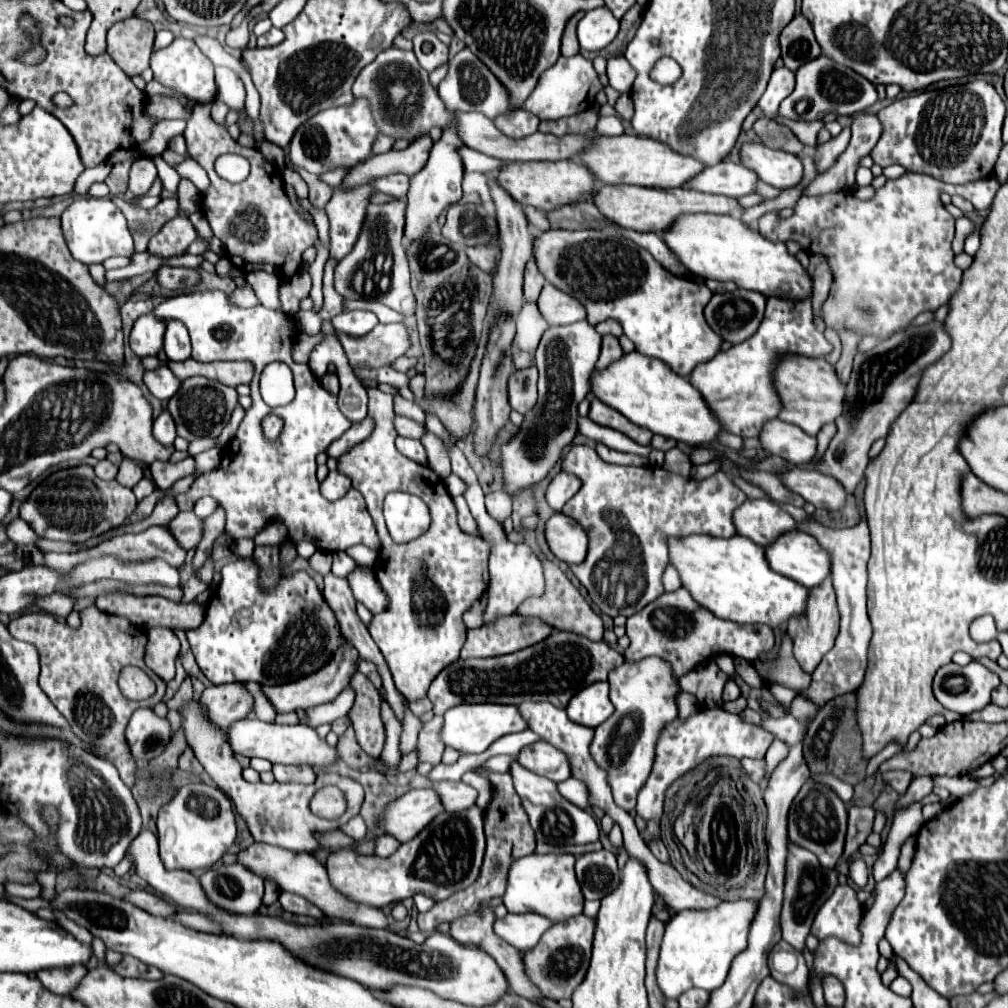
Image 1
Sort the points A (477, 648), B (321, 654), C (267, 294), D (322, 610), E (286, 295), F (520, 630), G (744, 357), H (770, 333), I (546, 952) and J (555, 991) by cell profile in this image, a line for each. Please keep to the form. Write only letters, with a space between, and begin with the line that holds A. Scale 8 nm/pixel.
A F
B D
C
E
G H
I J

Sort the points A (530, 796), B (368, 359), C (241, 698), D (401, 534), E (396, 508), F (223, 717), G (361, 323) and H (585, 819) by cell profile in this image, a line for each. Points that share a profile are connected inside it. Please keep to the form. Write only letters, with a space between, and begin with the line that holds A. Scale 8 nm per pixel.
A H
B
C F
D E
G

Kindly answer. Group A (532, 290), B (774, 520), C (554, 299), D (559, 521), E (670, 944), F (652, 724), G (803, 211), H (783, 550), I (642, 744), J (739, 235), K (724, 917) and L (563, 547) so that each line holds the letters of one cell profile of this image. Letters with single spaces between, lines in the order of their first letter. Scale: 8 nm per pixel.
A
B
C
D L
E K
F I
G
H
J

